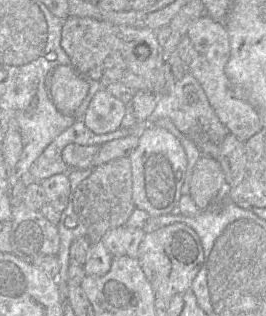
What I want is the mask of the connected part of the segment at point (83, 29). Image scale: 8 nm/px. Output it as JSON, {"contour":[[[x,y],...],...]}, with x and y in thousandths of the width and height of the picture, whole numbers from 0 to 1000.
{"contour":[[[259,51],[237,66],[229,149],[263,184],[263,206],[320,247],[357,256],[387,241],[387,203],[421,165],[451,165],[462,187],[492,165],[515,168],[538,155],[553,180],[568,149],[602,161],[602,139],[586,111],[590,95],[560,89],[504,89],[470,79],[432,79],[368,66],[335,54]]]}

